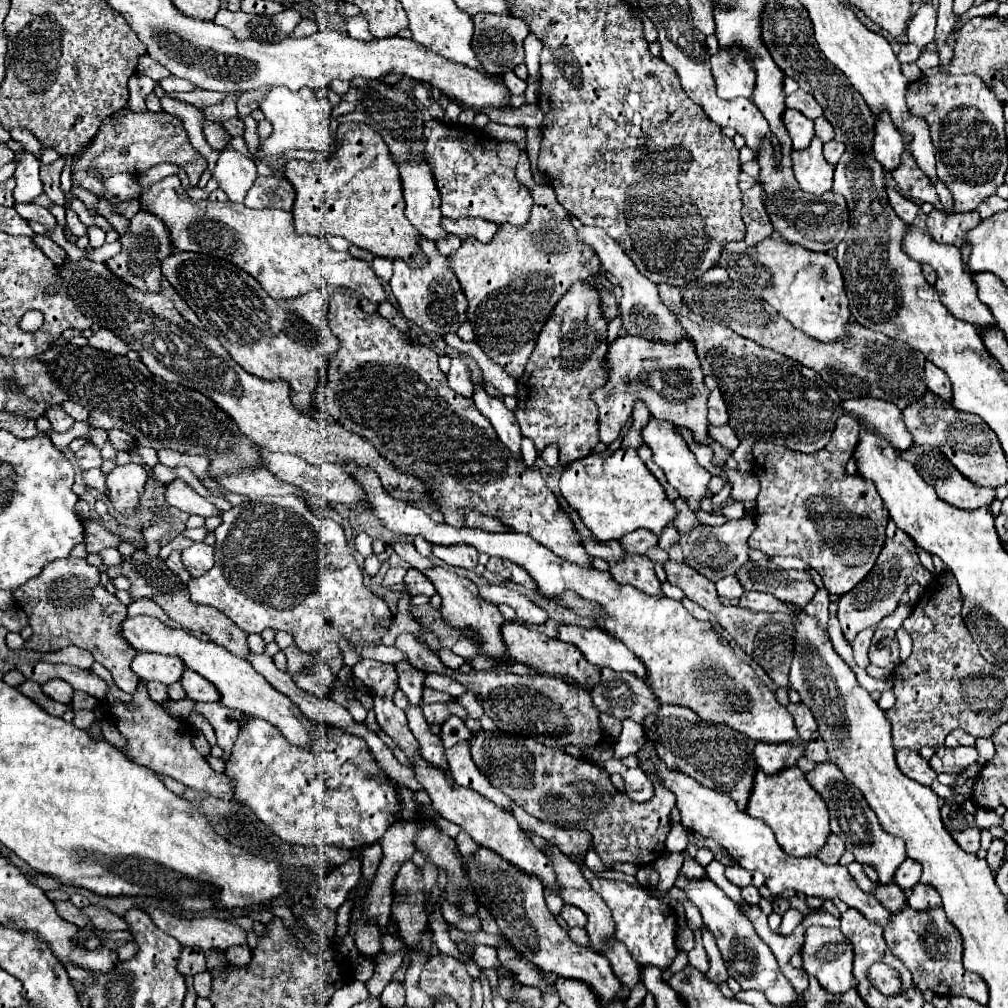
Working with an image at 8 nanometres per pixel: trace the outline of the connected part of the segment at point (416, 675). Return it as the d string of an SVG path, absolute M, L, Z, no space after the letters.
M399 662L395 665L398 675L398 687L409 700L409 706L423 706L423 680L425 674L415 670L409 662Z

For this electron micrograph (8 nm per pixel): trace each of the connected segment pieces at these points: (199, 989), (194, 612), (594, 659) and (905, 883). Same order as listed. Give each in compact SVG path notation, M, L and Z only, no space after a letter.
M203 972L203 974L195 976L195 992L199 996L209 996L211 994L211 984L213 984L213 976L209 972Z
M135 550L135 554L129 556L129 560L123 556L119 566L109 566L107 568L107 576L111 580L115 580L117 576L125 576L131 582L131 588L127 592L129 592L129 596L133 600L149 598L149 600L157 602L165 610L165 614L171 620L179 622L183 628L205 632L215 644L225 646L227 650L231 650L239 658L247 658L247 654L249 654L249 646L247 646L247 640L245 640L247 632L243 632L233 620L229 620L217 608L211 608L207 604L195 604L195 602L191 602L191 598L187 596L187 584L181 586L181 578L173 570L169 570L167 564L161 558L151 558L145 550Z
M563 624L557 628L557 638L575 644L583 652L583 656L599 668L609 666L617 672L635 672L639 678L645 680L643 662L625 644L621 644L617 638L609 636L599 628Z
M907 858L907 860L903 860L903 864L899 864L893 882L899 888L907 890L907 888L913 888L919 882L919 878L921 878L921 864L911 860L911 858Z

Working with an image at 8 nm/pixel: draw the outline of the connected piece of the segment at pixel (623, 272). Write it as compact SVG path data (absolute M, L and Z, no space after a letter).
M581 226L579 228L579 238L585 240L587 244L591 244L601 260L603 270L611 272L617 280L619 286L623 290L623 298L619 302L621 308L621 318L623 318L623 328L627 330L627 334L633 336L643 336L647 340L659 340L659 342L667 342L667 344L675 344L675 340L679 340L679 336L685 334L681 322L677 316L671 314L671 310L659 300L659 292L657 292L657 284L653 284L651 280L647 280L633 264L633 260L621 250L621 246L607 236L601 228L597 226Z

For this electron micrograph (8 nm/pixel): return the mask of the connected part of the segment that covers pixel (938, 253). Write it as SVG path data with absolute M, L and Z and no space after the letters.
M909 224L907 232L905 232L905 240L903 240L903 250L907 252L907 256L917 260L919 264L929 264L937 272L935 288L937 288L937 292L941 296L941 302L949 308L949 312L953 316L957 316L959 320L965 320L969 324L975 324L975 326L991 326L991 324L995 324L995 318L993 318L991 310L977 298L977 286L971 280L969 272L963 268L961 252L959 252L957 246L941 246L935 240L931 240L931 236L927 236L925 230Z

